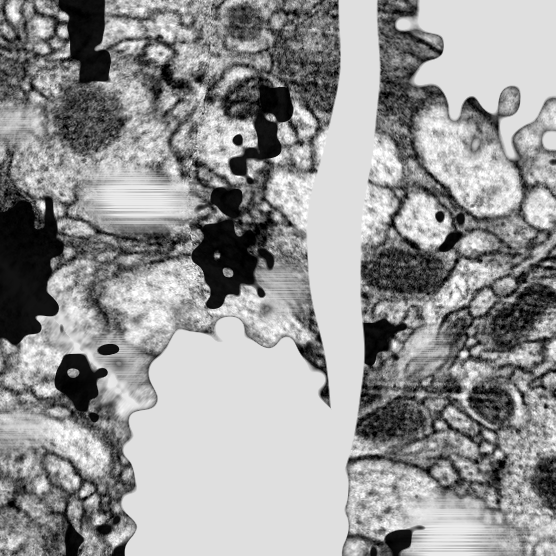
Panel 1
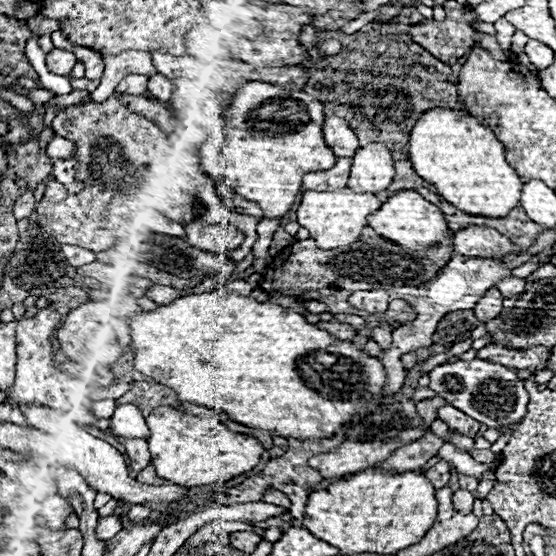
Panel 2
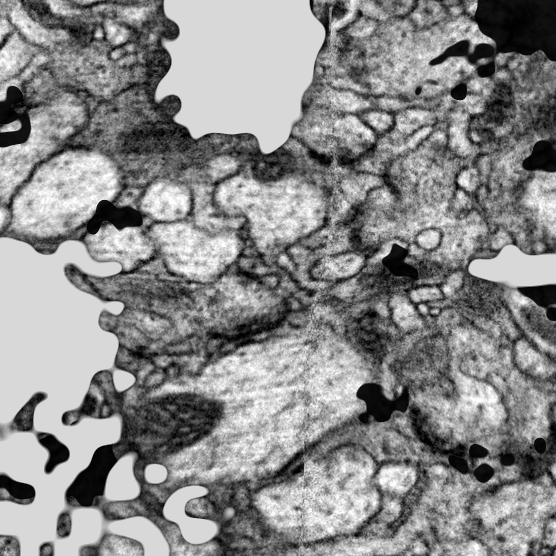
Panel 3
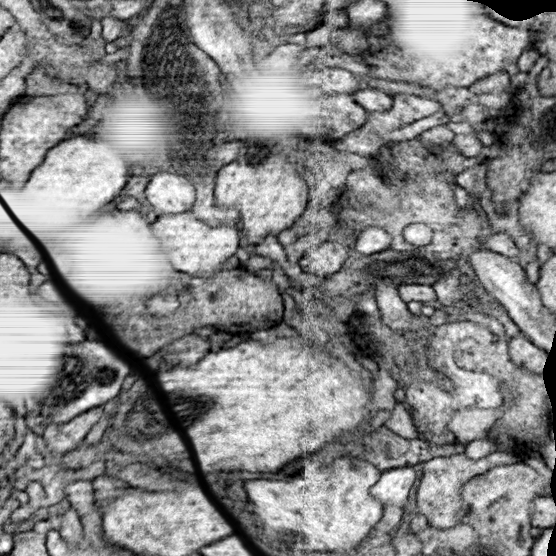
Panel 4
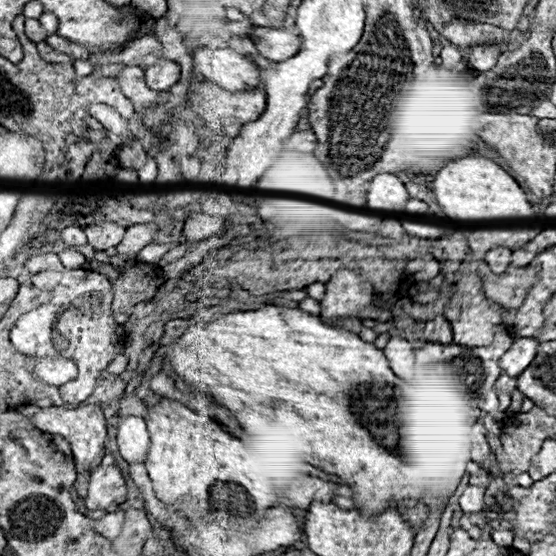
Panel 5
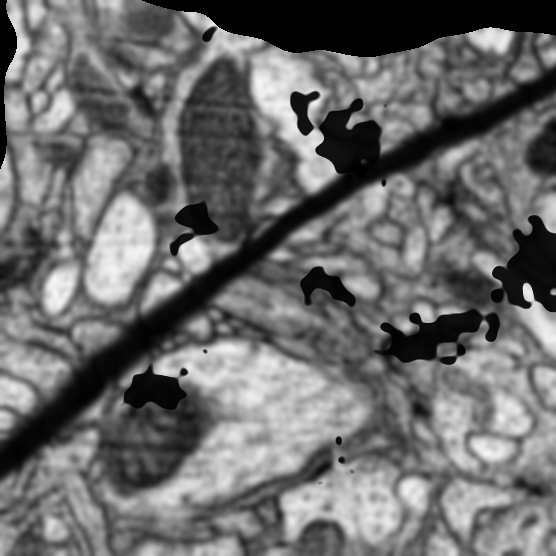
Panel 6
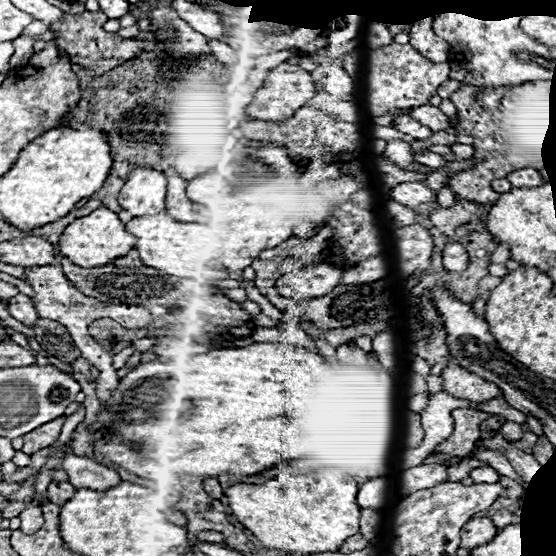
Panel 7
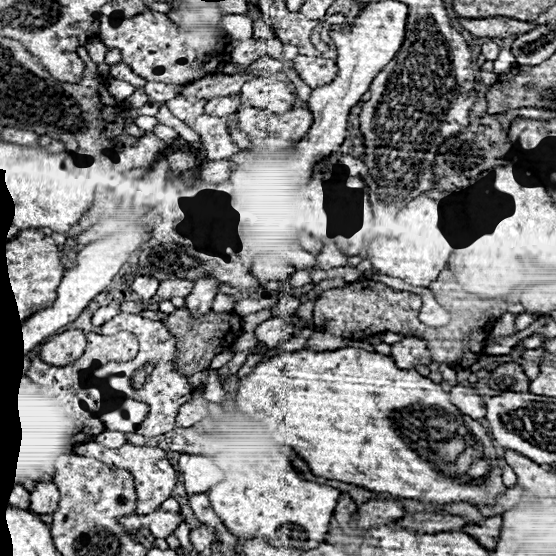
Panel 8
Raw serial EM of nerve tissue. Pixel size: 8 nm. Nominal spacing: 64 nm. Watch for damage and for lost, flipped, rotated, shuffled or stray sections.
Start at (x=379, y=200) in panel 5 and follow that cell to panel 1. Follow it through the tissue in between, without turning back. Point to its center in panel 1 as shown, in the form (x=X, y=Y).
(x=382, y=161)

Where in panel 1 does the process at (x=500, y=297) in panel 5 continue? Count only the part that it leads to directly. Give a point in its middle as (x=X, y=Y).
(x=482, y=303)

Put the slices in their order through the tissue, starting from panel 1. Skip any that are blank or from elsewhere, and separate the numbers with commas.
1, 2, 7, 3, 4, 8, 6, 5

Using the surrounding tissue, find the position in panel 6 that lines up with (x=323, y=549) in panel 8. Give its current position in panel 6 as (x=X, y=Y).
(x=287, y=549)

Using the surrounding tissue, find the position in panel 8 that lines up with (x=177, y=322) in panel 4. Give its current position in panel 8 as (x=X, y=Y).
(x=420, y=330)

